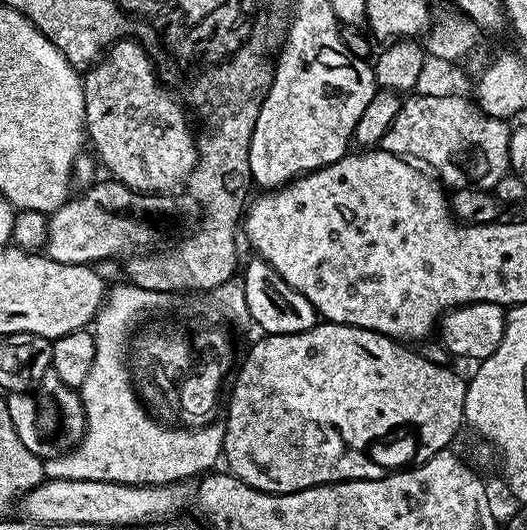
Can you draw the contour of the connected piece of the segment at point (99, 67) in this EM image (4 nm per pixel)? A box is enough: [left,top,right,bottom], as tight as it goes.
[84,39,197,194]

